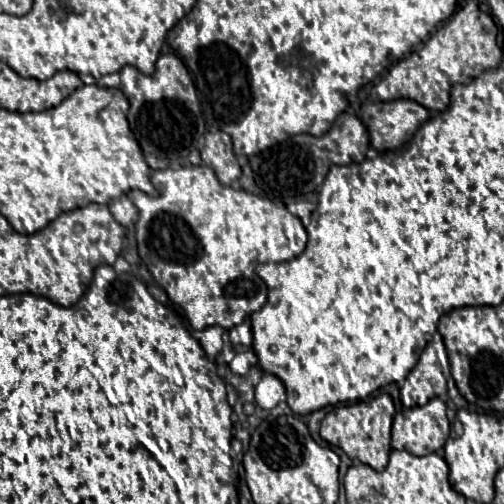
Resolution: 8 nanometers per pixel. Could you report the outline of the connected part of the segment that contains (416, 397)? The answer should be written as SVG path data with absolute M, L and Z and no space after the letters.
M436 332L400 388L403 406L423 406L435 396L445 396L448 379L442 371L449 370L449 367L443 338Z

